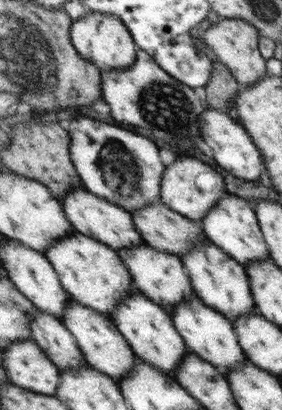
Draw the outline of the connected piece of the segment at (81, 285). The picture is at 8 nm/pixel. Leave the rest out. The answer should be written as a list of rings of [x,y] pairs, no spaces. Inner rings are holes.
[[[74,232],[66,234],[47,248],[46,258],[58,273],[59,281],[70,299],[96,309],[99,313],[112,319],[111,314],[118,303],[134,291],[133,280],[118,252],[109,245],[96,239]]]

